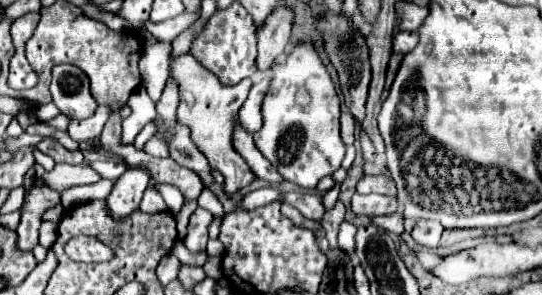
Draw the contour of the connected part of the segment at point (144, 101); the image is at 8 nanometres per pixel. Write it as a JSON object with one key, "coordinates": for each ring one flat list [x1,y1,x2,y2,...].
{"coordinates":[[139,86,131,94,127,106,131,108,131,116,123,120,123,136,121,136,121,140,127,142,127,144,133,144,133,140,141,132,141,128,147,122,157,118,157,110,155,110,155,102,147,96,145,86]]}

